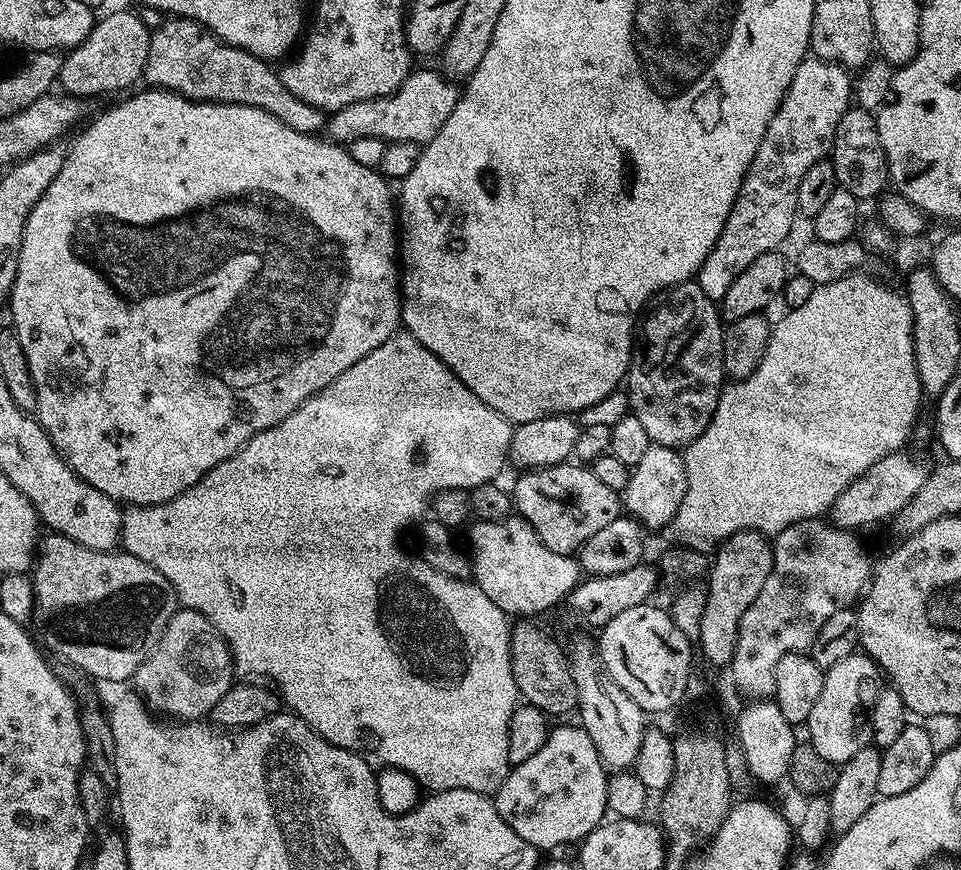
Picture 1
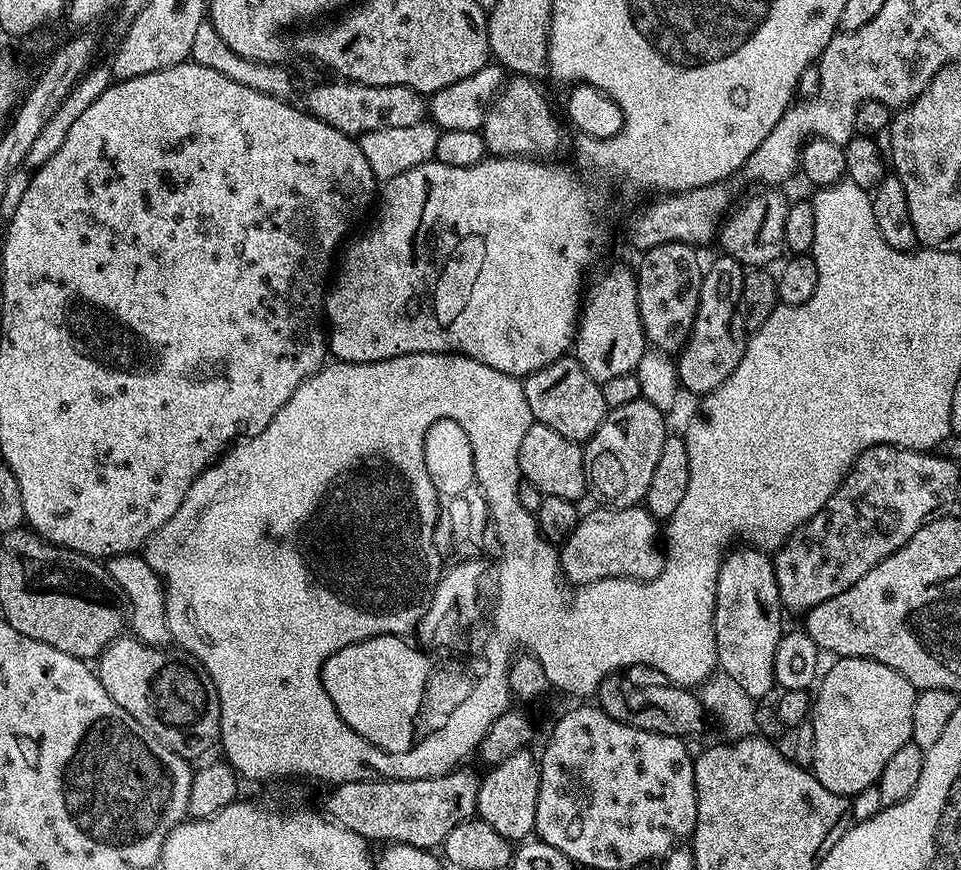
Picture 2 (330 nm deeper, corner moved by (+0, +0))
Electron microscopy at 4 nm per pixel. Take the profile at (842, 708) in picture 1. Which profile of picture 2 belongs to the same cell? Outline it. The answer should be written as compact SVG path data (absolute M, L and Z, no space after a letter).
M841 656L831 662L833 664L829 666L828 673L826 668L819 677L814 688L814 699L810 704L810 725L812 724L810 771L818 778L818 782L822 782L822 786L826 786L826 790L851 798L866 790L866 786L876 783L886 762L890 762L890 757L900 747L910 743L914 722L912 707L918 689L910 682L906 682L906 678L898 674L898 670L890 670L890 666L882 666L882 662L877 660Z

